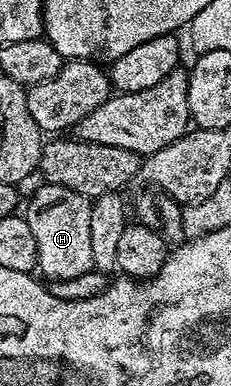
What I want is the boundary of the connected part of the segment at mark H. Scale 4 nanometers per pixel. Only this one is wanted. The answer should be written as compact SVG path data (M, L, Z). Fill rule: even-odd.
M40 184L28 202L26 217L30 224L30 232L36 241L36 264L39 273L44 273L48 280L61 282L74 280L74 276L82 276L87 270L93 269L93 249L90 244L90 216L92 202L70 188L62 188L51 184Z

